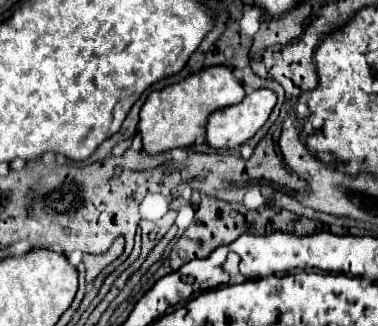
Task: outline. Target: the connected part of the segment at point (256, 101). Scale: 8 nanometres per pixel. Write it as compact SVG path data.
M255 89L253 93L245 95L241 103L215 111L207 121L207 143L215 149L233 149L243 145L265 125L275 103L277 103L277 95L271 89Z

